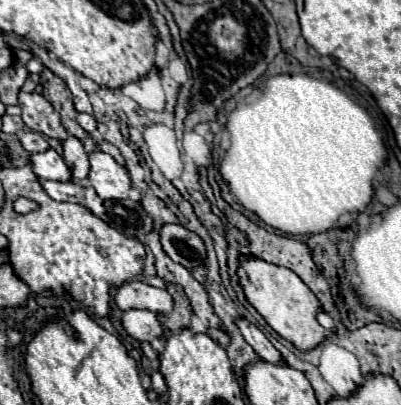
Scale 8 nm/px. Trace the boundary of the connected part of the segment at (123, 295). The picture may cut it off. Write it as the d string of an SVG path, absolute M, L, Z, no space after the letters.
M129 281L121 285L115 293L115 303L119 309L149 309L155 313L171 313L173 297L165 289L151 287L143 281Z

